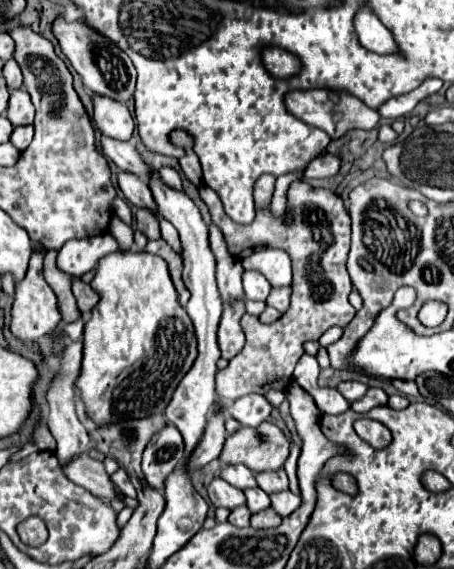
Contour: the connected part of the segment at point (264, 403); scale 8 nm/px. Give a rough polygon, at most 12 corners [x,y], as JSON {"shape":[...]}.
{"shape":[[250,394],[226,410],[242,426],[260,426],[272,406]]}

